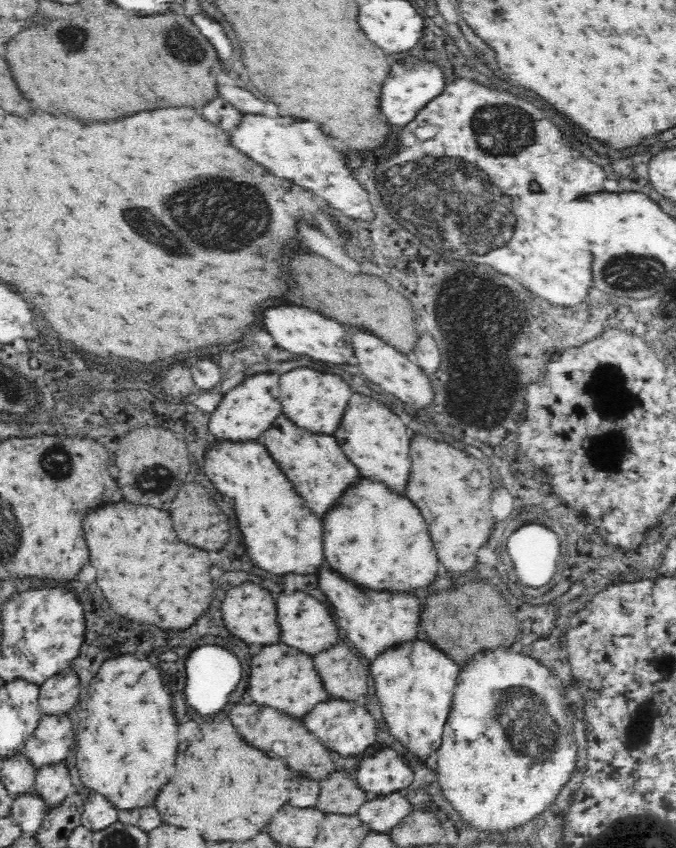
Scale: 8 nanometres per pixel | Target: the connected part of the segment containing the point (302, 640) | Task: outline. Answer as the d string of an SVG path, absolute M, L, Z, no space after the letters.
M306 592L280 594L276 600L276 608L278 608L280 636L282 636L284 644L298 648L306 654L318 654L338 642L338 626L334 624L328 608L324 604L320 604L314 596L310 596Z

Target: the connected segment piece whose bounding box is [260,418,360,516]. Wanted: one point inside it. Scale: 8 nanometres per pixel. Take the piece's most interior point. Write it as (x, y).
(314, 464)

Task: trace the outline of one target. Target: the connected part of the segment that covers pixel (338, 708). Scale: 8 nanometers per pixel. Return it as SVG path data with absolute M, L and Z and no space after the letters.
M342 700L322 702L304 716L304 726L314 736L318 736L326 748L342 756L358 756L376 742L374 718L370 716L370 712L366 712L362 706L356 706L354 702L342 702Z

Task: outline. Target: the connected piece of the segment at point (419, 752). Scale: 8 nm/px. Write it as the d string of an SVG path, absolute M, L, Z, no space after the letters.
M418 640L418 644L411 642L398 648L398 652L390 652L390 656L382 656L378 664L370 666L370 672L374 688L378 688L376 696L390 734L420 762L436 755L436 748L442 746L442 730L450 718L458 686L458 666L452 660L446 660L446 654L440 654L436 648L430 648L430 644Z

